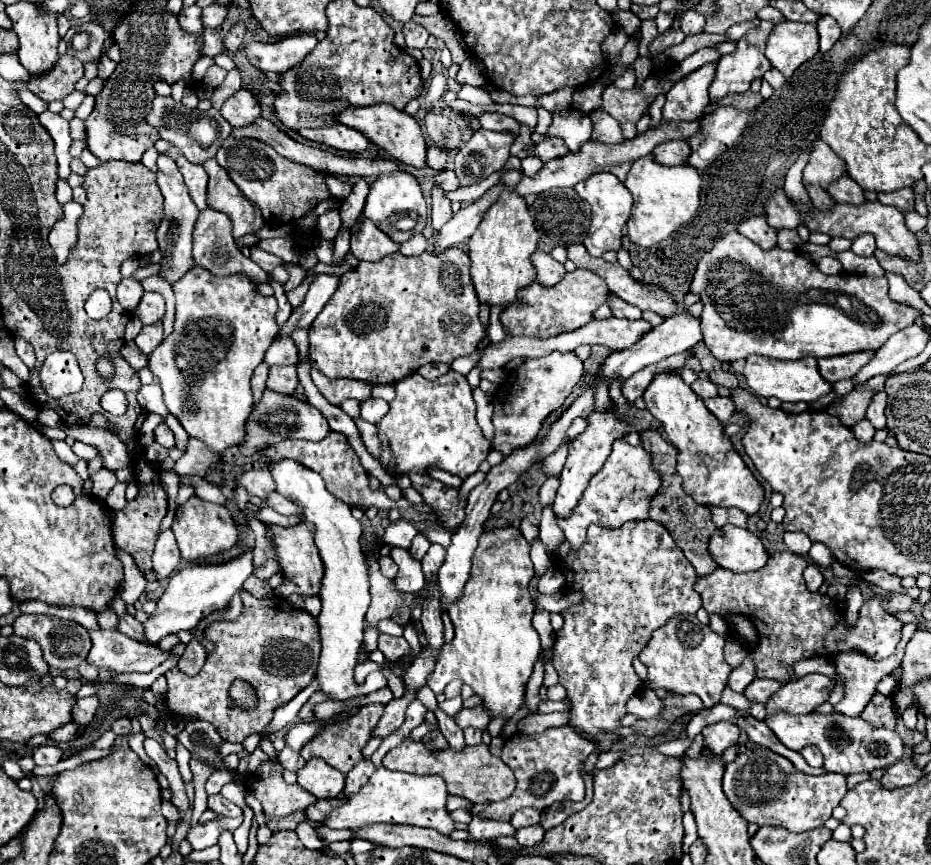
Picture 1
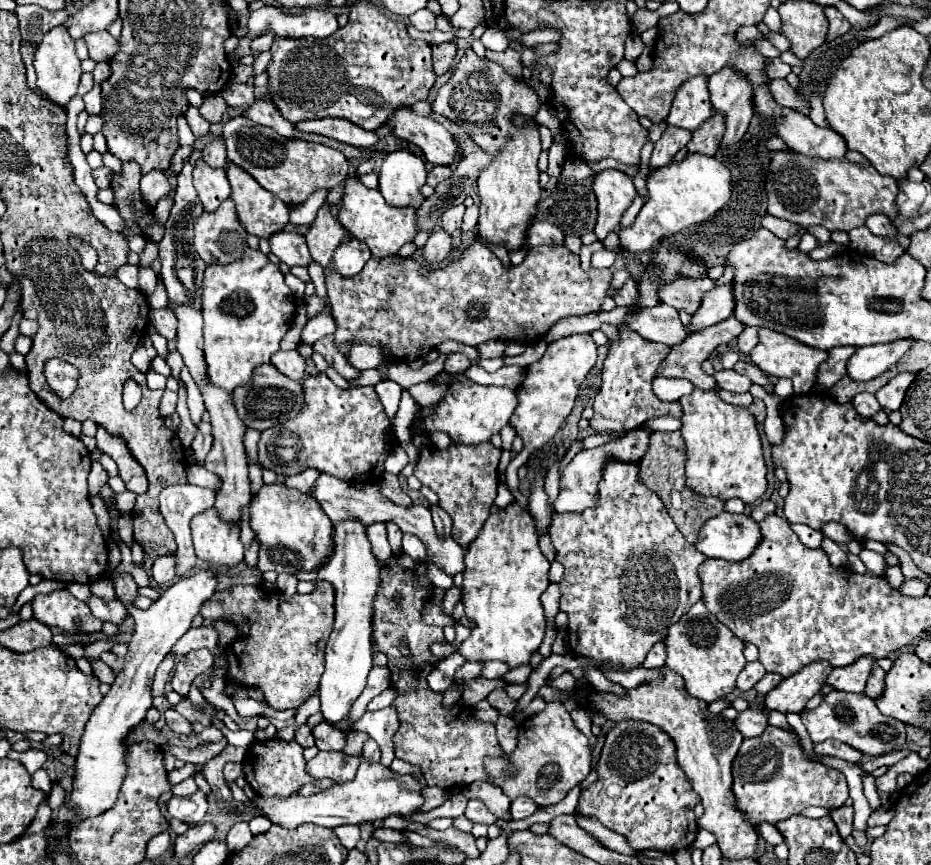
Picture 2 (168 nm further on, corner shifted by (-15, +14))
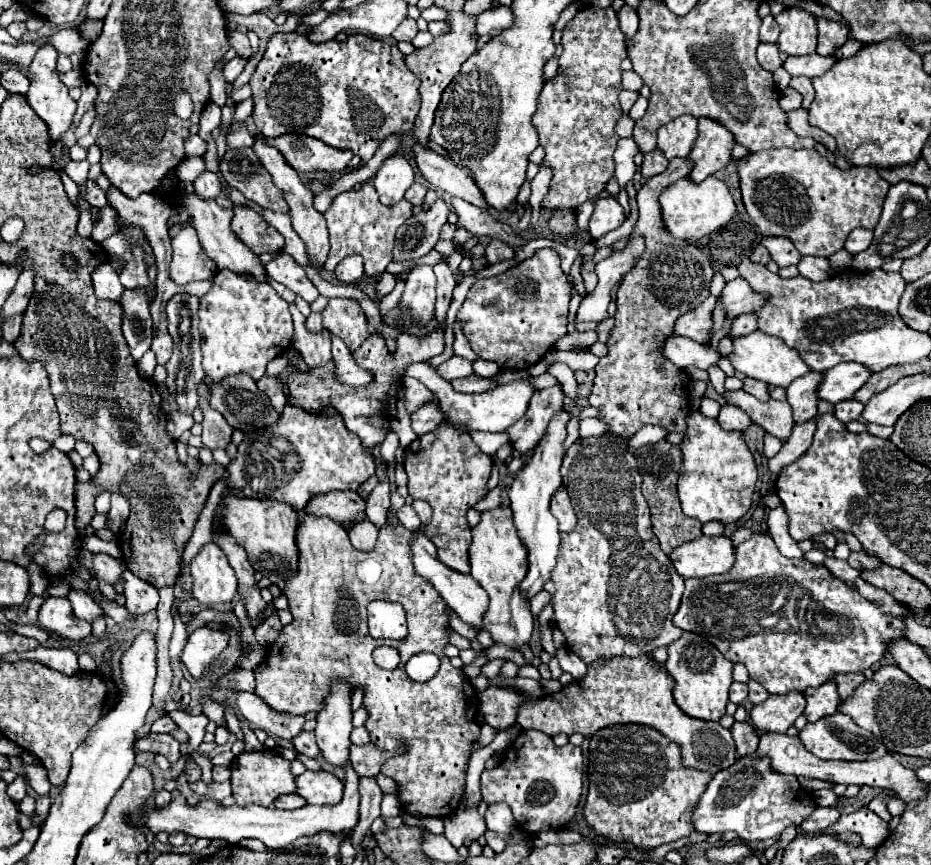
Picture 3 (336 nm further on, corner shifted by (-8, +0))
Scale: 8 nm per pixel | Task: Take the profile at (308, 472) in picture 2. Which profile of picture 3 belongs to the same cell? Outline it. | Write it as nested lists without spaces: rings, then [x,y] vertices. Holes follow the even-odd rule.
[[[340,490],[324,494],[324,498],[312,498],[312,502],[308,502],[304,512],[316,516],[330,516],[344,526],[346,522],[356,524],[366,518],[364,500],[356,492],[340,492]]]

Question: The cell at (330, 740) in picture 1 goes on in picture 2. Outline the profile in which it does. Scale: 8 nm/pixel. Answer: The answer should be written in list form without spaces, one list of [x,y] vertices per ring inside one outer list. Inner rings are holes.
[[[321,722],[313,728],[315,746],[319,750],[343,750],[345,748],[345,732],[339,730],[335,724]]]

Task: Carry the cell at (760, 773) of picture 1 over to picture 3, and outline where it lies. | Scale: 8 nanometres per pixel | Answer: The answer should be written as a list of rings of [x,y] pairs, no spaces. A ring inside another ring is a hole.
[[[740,758],[738,762],[734,762],[734,766],[730,766],[728,770],[720,770],[718,774],[714,774],[714,778],[708,782],[704,794],[700,796],[696,810],[692,810],[692,826],[696,832],[706,832],[706,834],[714,834],[714,832],[736,832],[740,836],[740,840],[766,840],[766,838],[776,838],[780,836],[780,832],[790,826],[790,824],[800,824],[804,818],[808,818],[808,814],[814,810],[814,802],[812,796],[800,788],[798,778],[784,778],[784,774],[772,774],[772,770],[768,770],[768,762],[760,762],[760,758]]]

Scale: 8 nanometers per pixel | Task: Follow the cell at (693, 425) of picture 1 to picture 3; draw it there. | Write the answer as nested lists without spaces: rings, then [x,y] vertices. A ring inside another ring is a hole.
[[[692,412],[688,416],[688,430],[680,444],[684,466],[678,480],[678,498],[686,516],[704,522],[738,522],[752,506],[756,486],[756,464],[740,432],[726,432],[712,418]]]

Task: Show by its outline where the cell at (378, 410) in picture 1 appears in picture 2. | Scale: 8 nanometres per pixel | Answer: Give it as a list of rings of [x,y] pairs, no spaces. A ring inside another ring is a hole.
[[[423,382],[423,384],[411,386],[407,392],[411,394],[411,398],[413,398],[419,406],[433,408],[433,406],[443,398],[445,388],[447,388],[447,382]]]

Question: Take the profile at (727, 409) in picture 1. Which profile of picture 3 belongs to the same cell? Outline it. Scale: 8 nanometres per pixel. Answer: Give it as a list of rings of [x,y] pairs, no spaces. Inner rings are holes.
[[[722,406],[720,416],[718,416],[718,424],[720,424],[724,430],[744,432],[744,430],[752,424],[752,420],[748,418],[746,412],[742,412],[742,410],[736,408],[736,406]]]

